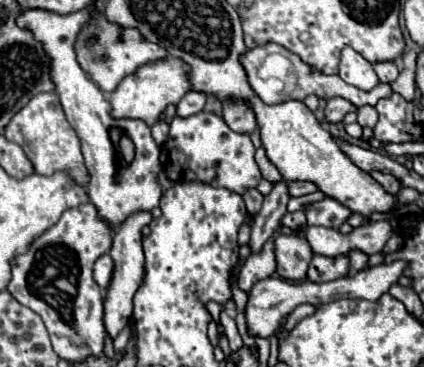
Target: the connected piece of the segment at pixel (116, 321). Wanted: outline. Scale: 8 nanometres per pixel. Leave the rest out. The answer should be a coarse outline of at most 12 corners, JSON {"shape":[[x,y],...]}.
{"shape":[[136,212],[114,232],[104,326],[112,340],[130,324],[132,296],[144,278],[140,230]]}

